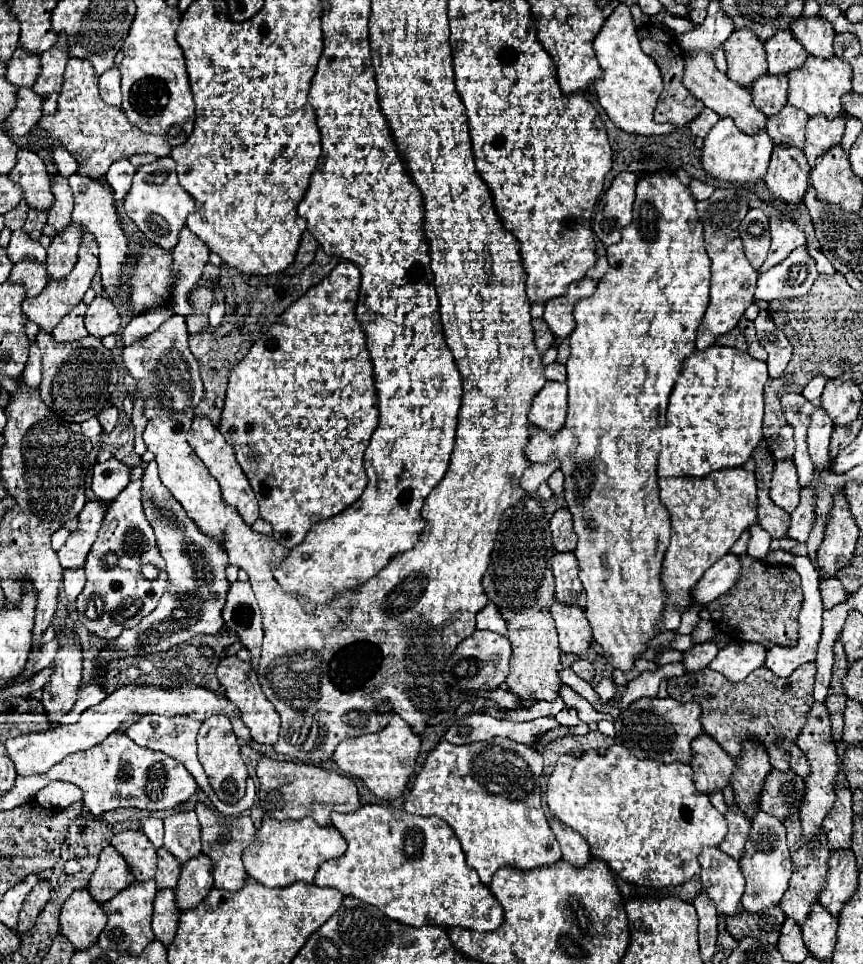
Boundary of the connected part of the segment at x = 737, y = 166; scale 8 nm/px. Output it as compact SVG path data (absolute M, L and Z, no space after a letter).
M724 117L710 129L710 133L704 139L702 167L714 179L722 179L722 181L730 181L730 183L748 183L748 181L756 183L756 181L762 181L766 175L772 147L774 147L774 143L764 129L760 129L754 135L746 135L734 125L734 121L730 117Z

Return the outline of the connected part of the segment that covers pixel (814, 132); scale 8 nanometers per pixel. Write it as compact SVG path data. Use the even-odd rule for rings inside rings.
M814 115L808 119L804 155L810 163L810 167L814 167L814 161L818 155L822 155L824 151L828 151L830 147L840 143L840 139L844 135L844 123L846 123L846 115L838 115L836 119L826 119L824 115Z

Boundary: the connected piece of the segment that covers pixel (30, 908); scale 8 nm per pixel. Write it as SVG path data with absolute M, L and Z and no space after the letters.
M42 879L26 897L22 911L20 911L20 921L18 921L18 933L24 933L26 929L30 929L36 923L36 917L40 915L40 911L44 909L44 905L50 899L50 883L46 879Z

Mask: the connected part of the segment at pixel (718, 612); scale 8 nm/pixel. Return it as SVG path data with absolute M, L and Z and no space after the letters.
M746 553L740 555L740 563L742 563L742 569L740 569L740 575L734 587L726 591L722 597L706 605L714 623L718 625L718 629L722 629L724 633L730 633L738 641L760 643L766 649L774 645L794 647L794 643L798 641L798 613L802 609L802 587L800 587L798 573L788 565L764 565L758 559L750 559L750 555Z

